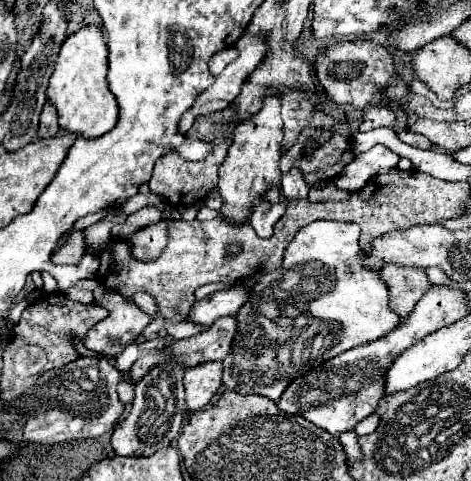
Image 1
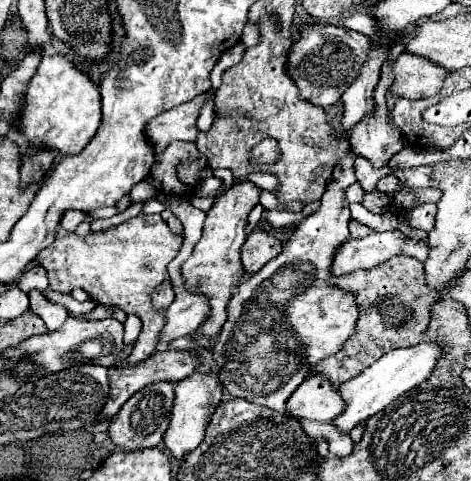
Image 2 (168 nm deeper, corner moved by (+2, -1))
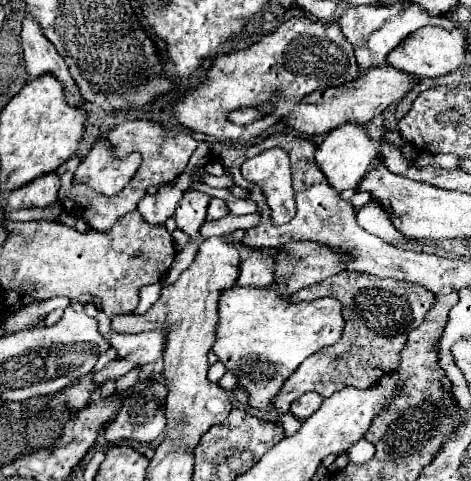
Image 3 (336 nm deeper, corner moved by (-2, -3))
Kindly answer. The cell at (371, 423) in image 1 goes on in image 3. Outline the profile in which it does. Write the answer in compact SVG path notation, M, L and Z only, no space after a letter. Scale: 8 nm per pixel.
M358 440L352 448L348 448L348 456L350 456L350 462L356 462L356 464L364 464L372 458L374 454L374 446L368 442L368 440Z

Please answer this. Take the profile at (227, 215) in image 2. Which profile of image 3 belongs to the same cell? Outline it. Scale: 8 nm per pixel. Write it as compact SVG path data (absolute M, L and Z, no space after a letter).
M214 236L200 244L198 254L188 270L180 274L180 278L172 284L162 288L160 298L152 304L152 308L146 314L114 314L112 316L112 330L120 334L136 334L144 330L154 330L160 326L170 328L168 332L168 344L164 352L164 378L168 388L168 428L166 438L180 440L186 448L194 448L200 440L200 436L214 424L220 424L232 410L232 402L228 398L228 392L220 388L218 384L208 380L208 352L212 350L216 342L216 328L218 328L218 298L226 288L232 288L238 280L238 264L240 256L236 246L226 236Z

